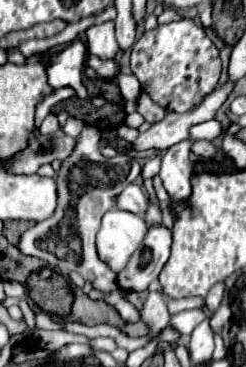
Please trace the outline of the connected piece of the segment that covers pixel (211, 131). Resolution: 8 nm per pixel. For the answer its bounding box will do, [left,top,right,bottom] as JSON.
[190,119,224,141]

